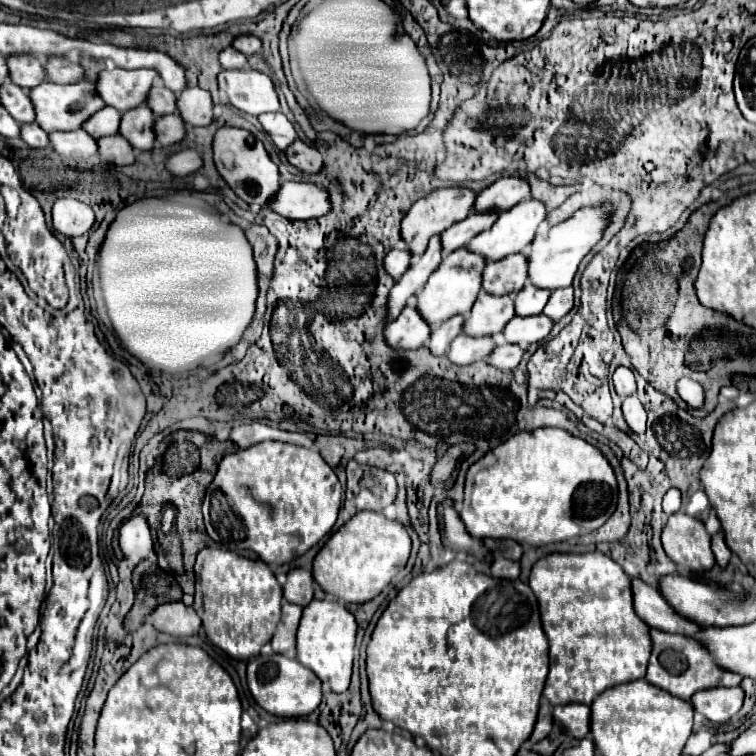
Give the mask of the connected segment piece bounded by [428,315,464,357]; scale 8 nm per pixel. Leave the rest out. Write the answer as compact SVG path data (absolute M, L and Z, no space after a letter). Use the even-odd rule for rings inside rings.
M456 315L456 317L444 321L442 325L434 327L434 331L432 331L432 335L430 335L430 343L428 343L430 353L436 355L436 357L438 357L438 355L446 355L448 345L452 343L452 339L462 333L462 323L464 323L464 317Z

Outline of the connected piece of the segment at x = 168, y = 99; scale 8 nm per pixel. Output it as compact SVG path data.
M154 83L152 89L148 91L146 105L152 109L152 113L156 117L160 117L160 115L166 115L166 113L174 113L176 111L174 97L176 95L172 91L166 91L166 87L162 87L162 83Z

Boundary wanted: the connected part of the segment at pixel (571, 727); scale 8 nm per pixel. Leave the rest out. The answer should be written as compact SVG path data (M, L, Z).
M570 703L570 707L554 707L552 717L554 717L554 723L560 725L560 729L566 735L574 739L582 739L588 735L590 707L582 707L578 703Z

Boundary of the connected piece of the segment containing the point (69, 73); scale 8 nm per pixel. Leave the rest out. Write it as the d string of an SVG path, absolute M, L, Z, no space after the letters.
M48 57L44 63L46 77L52 83L76 83L78 79L84 79L84 71L80 65L68 61L66 57Z

